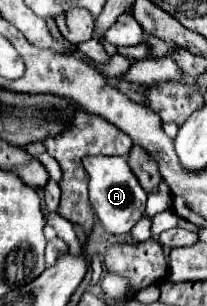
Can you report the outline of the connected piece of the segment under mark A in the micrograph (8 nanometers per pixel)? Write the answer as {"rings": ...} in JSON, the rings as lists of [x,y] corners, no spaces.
{"rings":[[[87,156],[83,158],[83,166],[89,174],[89,200],[93,212],[101,220],[107,234],[121,236],[127,234],[143,216],[147,194],[139,186],[135,174],[131,172],[127,158],[123,156]]]}

